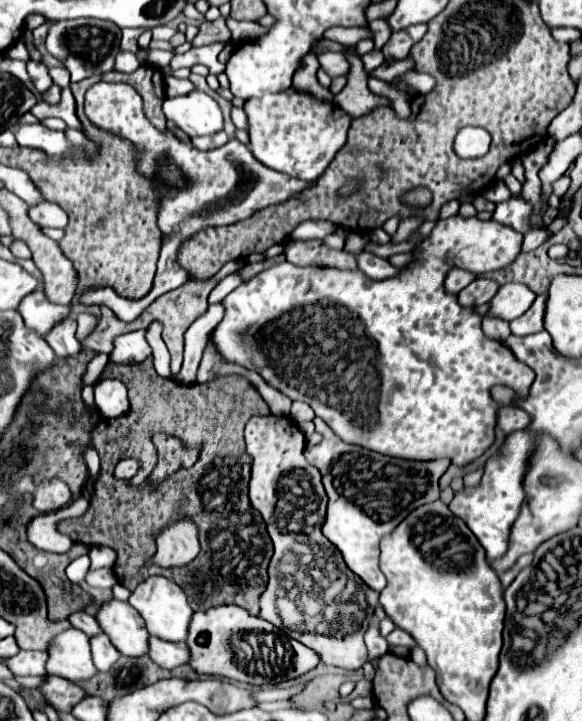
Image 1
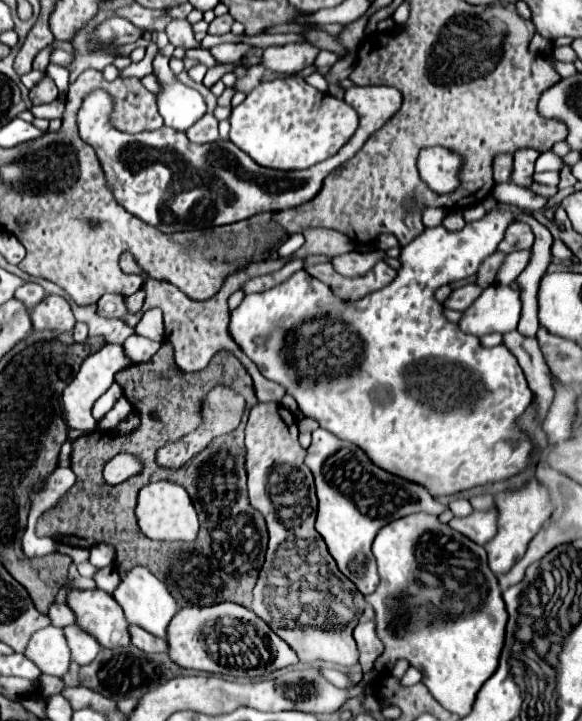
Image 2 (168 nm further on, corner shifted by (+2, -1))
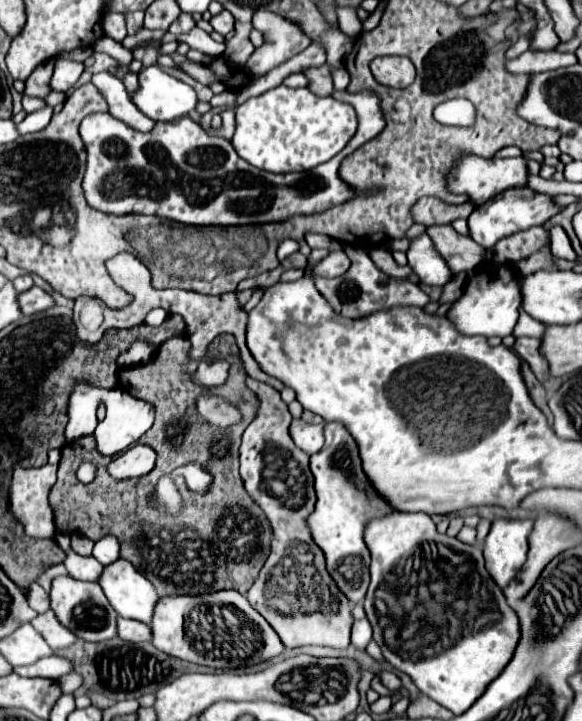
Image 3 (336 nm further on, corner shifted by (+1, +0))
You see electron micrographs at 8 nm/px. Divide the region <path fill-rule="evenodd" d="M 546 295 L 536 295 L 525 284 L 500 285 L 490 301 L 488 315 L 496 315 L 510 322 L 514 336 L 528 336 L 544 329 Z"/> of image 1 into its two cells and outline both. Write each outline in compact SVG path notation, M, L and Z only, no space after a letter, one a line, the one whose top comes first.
M507 283L500 285L490 301L488 315L496 315L506 322L525 314L536 294L525 284Z
M536 295L529 310L509 324L511 335L522 337L543 331L546 301L546 295Z

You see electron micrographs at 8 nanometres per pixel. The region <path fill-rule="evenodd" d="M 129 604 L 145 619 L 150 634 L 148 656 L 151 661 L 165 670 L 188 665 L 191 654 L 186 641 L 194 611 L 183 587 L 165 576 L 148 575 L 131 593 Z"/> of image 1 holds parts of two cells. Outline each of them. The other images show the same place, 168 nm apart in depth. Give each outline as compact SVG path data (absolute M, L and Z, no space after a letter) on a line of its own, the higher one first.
M148 575L131 593L129 604L145 619L150 636L167 642L186 643L194 611L182 586L162 575Z
M150 636L149 647L148 656L151 661L165 670L178 669L190 662L191 654L187 643L167 642Z

